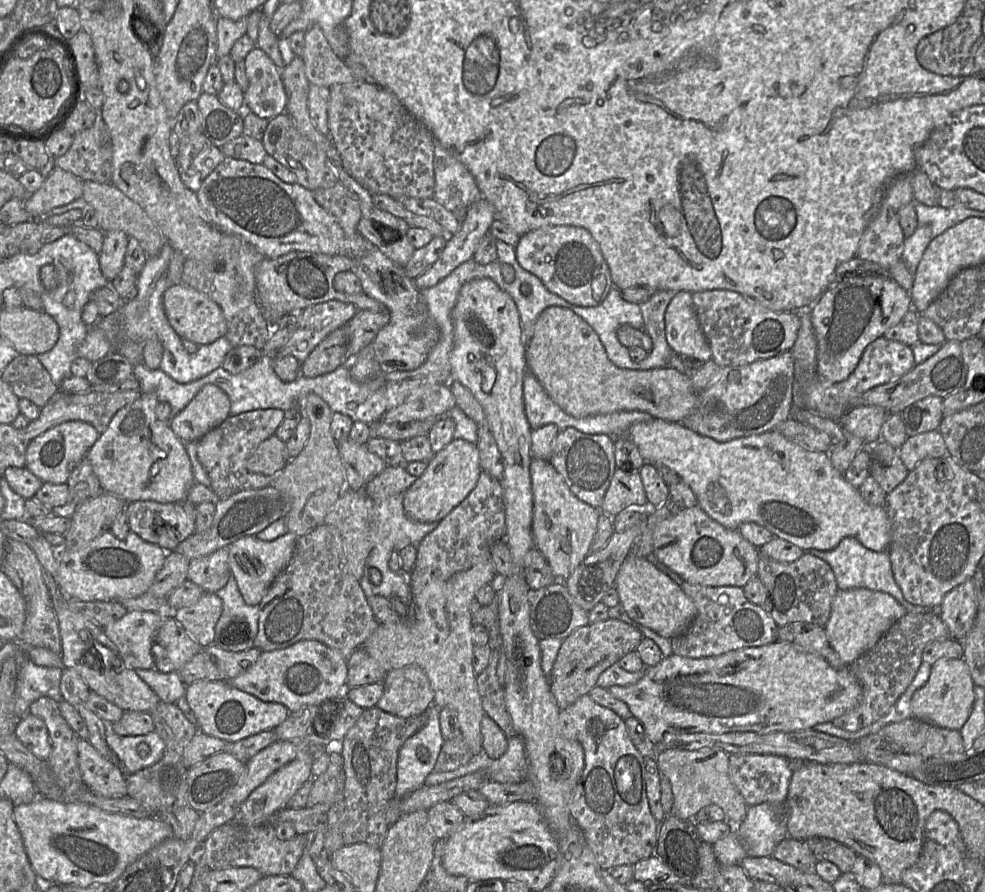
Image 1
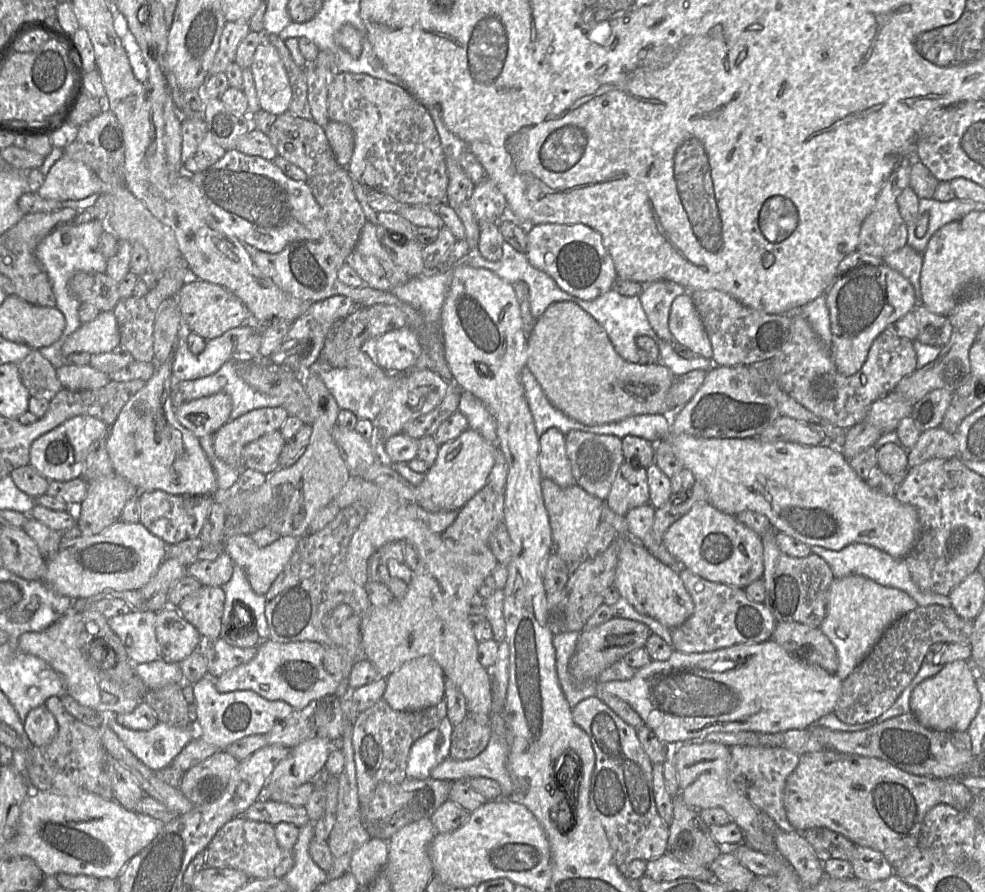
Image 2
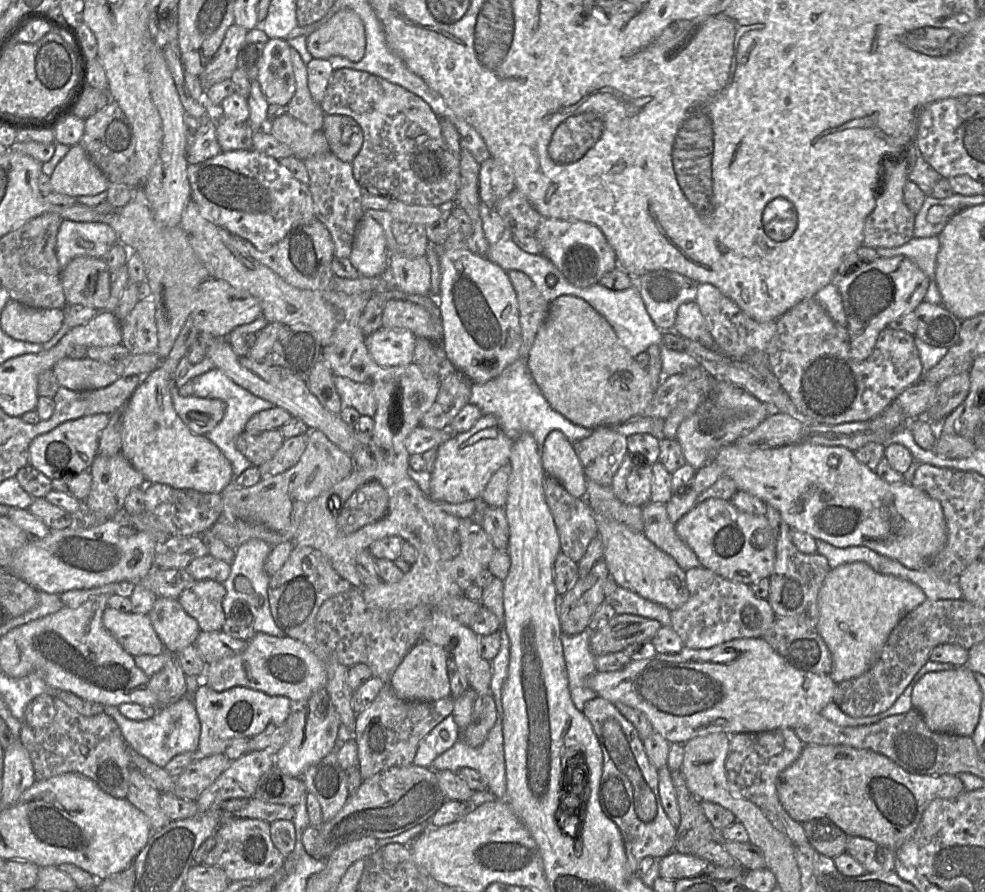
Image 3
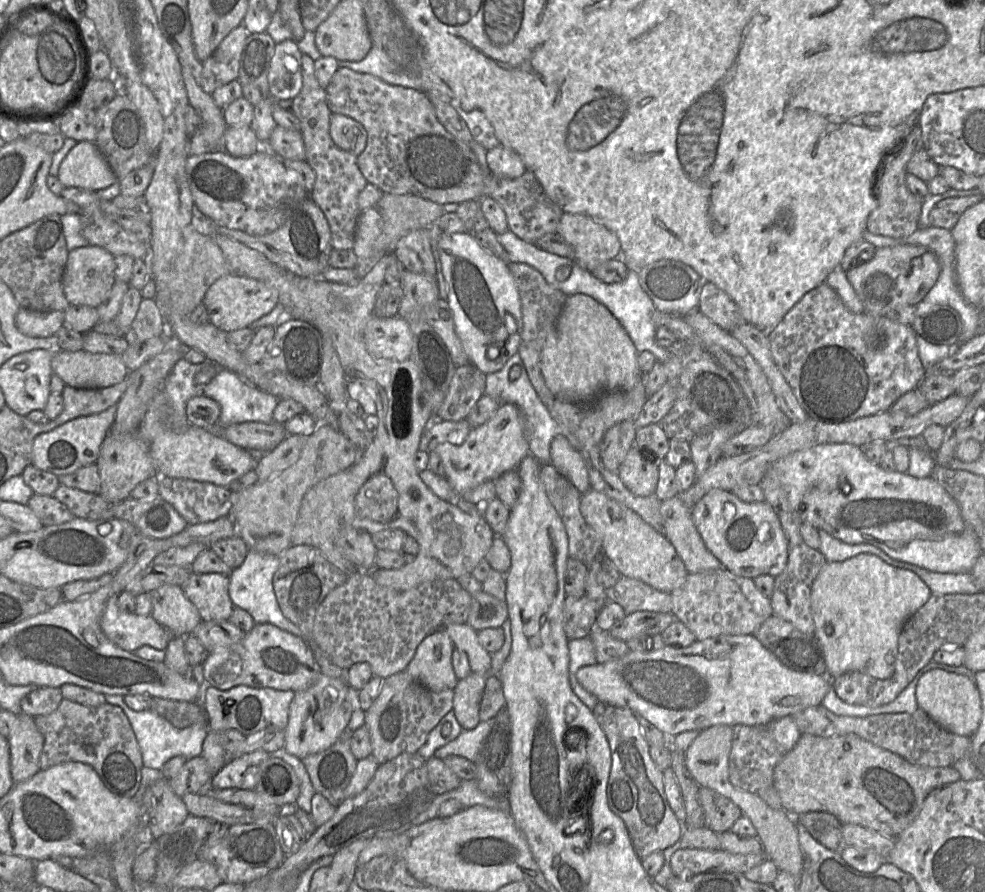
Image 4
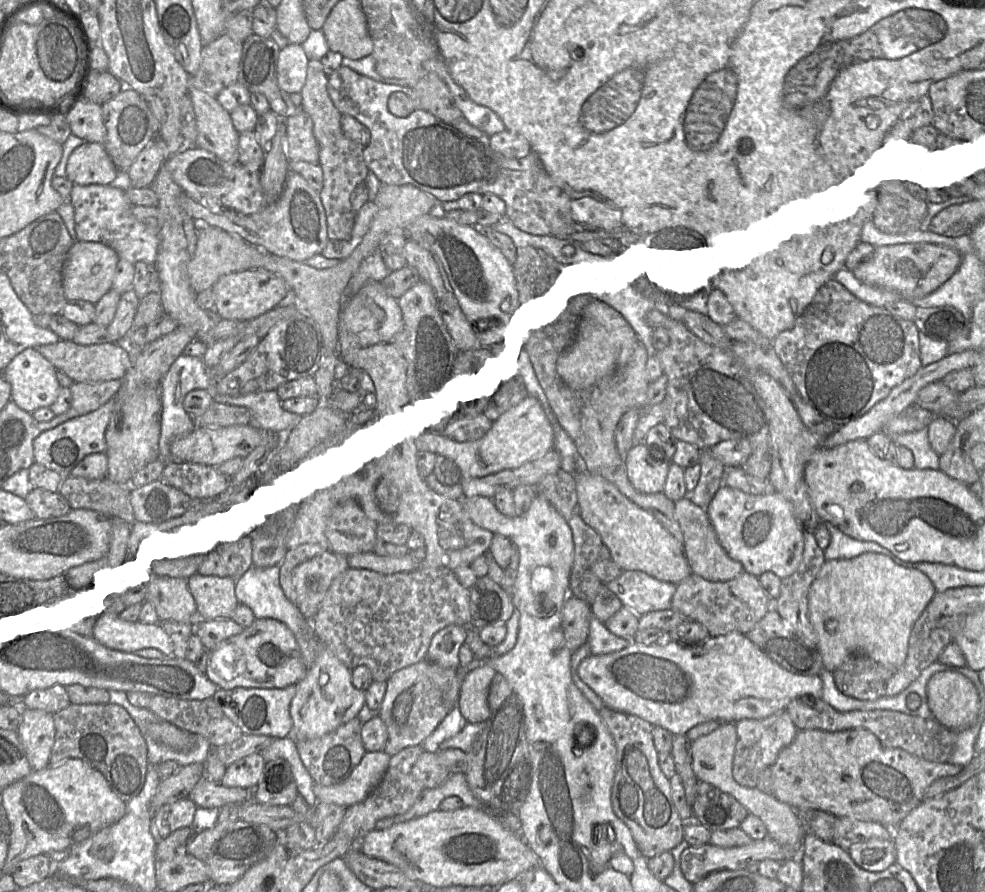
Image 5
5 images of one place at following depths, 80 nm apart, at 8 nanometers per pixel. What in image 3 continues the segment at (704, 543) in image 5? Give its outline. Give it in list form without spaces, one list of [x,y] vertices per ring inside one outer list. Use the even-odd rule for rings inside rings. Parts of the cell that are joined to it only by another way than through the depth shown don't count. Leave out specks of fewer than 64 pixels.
[[[652,503],[642,507],[643,534],[660,550],[675,559],[685,572],[701,564],[693,550],[680,539],[667,514],[666,503]]]

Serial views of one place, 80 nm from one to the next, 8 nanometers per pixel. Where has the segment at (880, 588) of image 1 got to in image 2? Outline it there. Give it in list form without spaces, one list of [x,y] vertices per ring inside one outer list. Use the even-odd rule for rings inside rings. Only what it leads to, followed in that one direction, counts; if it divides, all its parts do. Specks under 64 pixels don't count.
[[[853,543],[839,551],[832,551],[820,546],[811,546],[811,553],[816,554],[827,562],[834,578],[843,578],[849,575],[859,575],[868,578],[875,583],[889,588],[895,588],[907,593],[913,598],[919,607],[940,605],[950,607],[948,596],[927,593],[920,590],[912,581],[909,569],[903,559],[896,559],[879,549],[866,544]]]

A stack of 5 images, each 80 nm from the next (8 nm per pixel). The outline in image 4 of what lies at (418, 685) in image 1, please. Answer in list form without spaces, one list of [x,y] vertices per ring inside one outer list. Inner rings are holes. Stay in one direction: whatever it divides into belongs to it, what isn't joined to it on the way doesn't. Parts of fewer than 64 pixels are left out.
[[[438,629],[422,640],[405,671],[433,692],[454,690],[458,682],[452,666],[454,649],[449,635]]]

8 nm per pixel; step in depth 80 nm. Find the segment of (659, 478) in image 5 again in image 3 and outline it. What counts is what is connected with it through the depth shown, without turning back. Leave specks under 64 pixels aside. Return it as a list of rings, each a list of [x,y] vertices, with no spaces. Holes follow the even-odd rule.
[[[626,454],[612,481],[615,496],[625,504],[643,507],[651,502],[653,472],[652,466],[645,464],[640,454]],[[634,460],[644,464],[639,466]]]

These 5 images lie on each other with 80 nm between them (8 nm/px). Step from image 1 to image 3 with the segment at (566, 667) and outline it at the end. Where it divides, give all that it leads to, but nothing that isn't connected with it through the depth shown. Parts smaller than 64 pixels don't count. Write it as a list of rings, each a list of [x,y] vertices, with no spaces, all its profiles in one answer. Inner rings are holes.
[[[616,615],[590,635],[589,646],[595,657],[625,650],[628,646],[651,641],[661,623],[637,615]]]

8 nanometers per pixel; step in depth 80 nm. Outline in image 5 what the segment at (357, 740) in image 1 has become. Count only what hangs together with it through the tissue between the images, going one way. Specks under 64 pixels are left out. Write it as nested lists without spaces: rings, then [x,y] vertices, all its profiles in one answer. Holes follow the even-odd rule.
[[[425,658],[396,671],[389,677],[385,696],[378,712],[378,716],[385,723],[388,732],[388,739],[383,750],[385,753],[393,756],[407,747],[421,745],[454,706],[457,706],[460,680],[456,678],[456,672],[455,669],[443,668]]]

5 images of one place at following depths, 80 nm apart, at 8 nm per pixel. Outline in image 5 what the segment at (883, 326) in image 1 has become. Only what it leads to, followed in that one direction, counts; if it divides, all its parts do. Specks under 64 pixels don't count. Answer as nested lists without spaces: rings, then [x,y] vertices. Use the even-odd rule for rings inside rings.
[[[928,242],[886,243],[874,247],[871,255],[852,271],[864,283],[894,291],[906,300],[916,300],[943,285],[960,264],[960,254],[947,246]]]

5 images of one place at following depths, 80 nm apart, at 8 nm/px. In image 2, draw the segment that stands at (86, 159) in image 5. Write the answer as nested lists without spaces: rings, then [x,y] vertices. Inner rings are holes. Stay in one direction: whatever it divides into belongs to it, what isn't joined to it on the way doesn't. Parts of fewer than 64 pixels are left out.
[[[63,155],[52,166],[45,178],[44,184],[37,191],[37,193],[44,199],[65,202],[69,200],[84,199],[95,193],[102,193],[103,189],[104,184],[102,184],[102,182],[83,162],[70,159],[66,155]]]

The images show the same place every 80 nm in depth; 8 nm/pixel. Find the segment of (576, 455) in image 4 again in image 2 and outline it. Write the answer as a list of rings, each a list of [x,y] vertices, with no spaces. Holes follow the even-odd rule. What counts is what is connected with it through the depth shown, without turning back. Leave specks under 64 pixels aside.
[[[550,428],[539,437],[539,466],[544,478],[562,488],[575,484],[566,453],[565,435],[557,428]]]

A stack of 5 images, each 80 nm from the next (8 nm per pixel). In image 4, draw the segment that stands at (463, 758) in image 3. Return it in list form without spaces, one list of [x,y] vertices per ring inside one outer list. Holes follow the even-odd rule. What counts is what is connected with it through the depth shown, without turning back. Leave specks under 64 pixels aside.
[[[490,719],[480,722],[473,729],[463,729],[456,739],[436,750],[434,756],[443,760],[449,755],[458,755],[475,763],[493,727],[494,721]]]

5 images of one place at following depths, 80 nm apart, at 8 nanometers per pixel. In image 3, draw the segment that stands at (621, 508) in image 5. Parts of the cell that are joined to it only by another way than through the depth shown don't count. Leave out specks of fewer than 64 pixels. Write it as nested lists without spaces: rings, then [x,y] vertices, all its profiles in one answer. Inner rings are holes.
[[[597,513],[595,521],[604,545],[603,560],[619,587],[658,603],[669,611],[678,609],[688,600],[689,590],[685,571],[679,567],[673,557],[660,550],[643,532],[636,532],[623,523]]]

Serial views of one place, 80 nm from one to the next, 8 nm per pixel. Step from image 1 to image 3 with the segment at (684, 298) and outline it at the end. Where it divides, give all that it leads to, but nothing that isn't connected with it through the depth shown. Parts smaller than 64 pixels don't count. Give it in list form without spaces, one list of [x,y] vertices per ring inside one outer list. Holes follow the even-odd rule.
[[[696,301],[685,302],[676,313],[674,330],[679,335],[697,341],[704,347],[716,350],[716,345]]]

